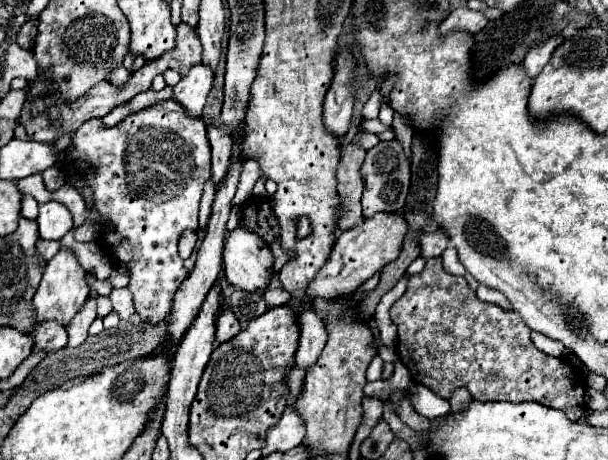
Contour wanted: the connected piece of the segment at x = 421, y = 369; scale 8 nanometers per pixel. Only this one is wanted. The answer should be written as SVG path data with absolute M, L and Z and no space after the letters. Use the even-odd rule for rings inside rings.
M428 259L424 271L412 275L406 293L392 305L390 319L398 327L398 355L408 367L416 383L426 385L438 397L448 399L458 387L466 387L476 401L534 401L566 413L570 421L584 417L584 393L586 387L578 377L578 371L560 357L550 357L534 347L530 341L530 327L514 311L504 311L496 305L482 303L468 287L464 277L448 275L442 269L442 259Z

